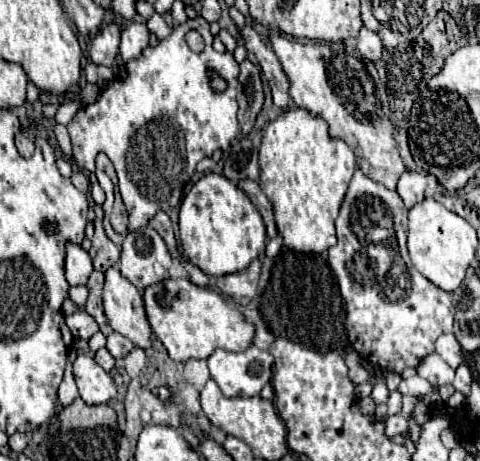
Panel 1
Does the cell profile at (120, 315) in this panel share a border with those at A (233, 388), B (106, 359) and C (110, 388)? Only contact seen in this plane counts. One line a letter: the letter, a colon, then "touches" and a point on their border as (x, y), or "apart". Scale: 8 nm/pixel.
A: apart
B: apart
C: apart

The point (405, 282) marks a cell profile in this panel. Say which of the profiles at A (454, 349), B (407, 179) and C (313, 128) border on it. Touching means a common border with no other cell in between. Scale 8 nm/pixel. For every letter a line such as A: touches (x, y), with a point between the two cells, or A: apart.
A: touches (438, 337)
B: touches (401, 199)
C: touches (339, 210)

